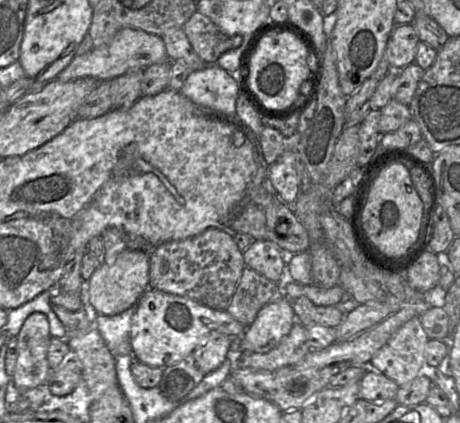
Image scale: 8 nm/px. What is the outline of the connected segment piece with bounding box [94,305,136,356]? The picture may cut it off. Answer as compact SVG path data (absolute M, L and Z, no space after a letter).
M133 305L119 314L112 316L97 314L95 318L94 326L114 356L118 356L117 350L120 343L129 340L131 319L135 311L136 305Z

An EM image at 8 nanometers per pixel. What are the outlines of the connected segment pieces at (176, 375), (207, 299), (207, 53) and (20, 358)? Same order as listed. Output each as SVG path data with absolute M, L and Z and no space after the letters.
M188 356L172 366L163 368L158 387L163 397L178 402L191 392L204 376L196 366L194 357Z
M219 228L160 244L149 254L149 259L149 288L188 297L214 310L227 309L245 268L243 252L232 235Z
M198 11L183 29L195 52L207 64L216 64L223 53L238 48L243 41L241 35L226 35L209 17Z
M39 312L28 316L16 339L17 359L10 379L20 391L45 383L50 373L47 350L51 335L47 317Z

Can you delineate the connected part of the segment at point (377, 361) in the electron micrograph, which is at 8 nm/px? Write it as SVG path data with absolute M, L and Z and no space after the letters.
M415 316L404 323L370 361L374 370L399 387L413 381L426 370L425 350L429 338Z

